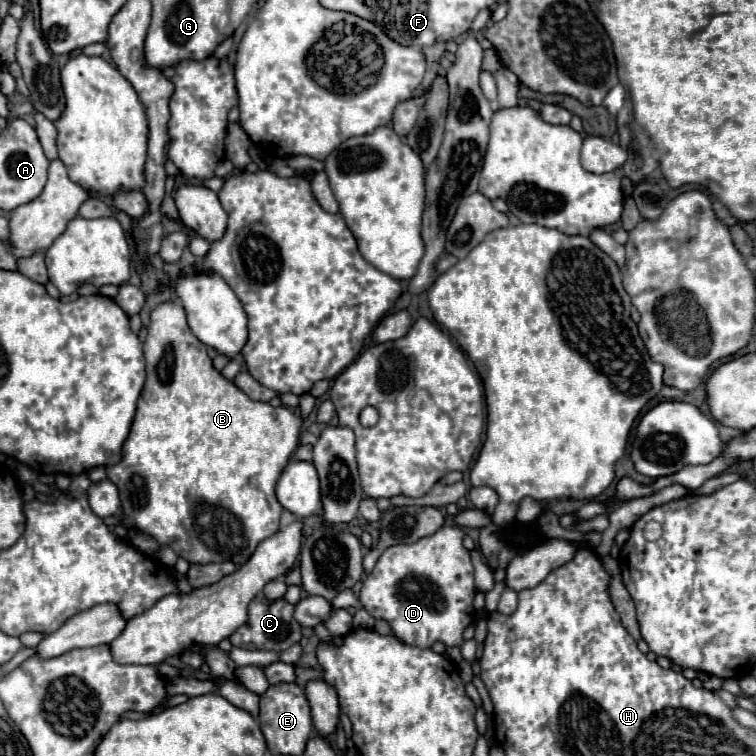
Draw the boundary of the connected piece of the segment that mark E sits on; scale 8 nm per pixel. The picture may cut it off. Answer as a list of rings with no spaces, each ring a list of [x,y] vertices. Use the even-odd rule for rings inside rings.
[[[297,683],[271,685],[261,695],[259,723],[261,723],[261,731],[265,735],[265,741],[267,741],[267,749],[273,755],[301,755],[313,733],[311,709],[309,709],[309,701],[307,701],[303,689]]]

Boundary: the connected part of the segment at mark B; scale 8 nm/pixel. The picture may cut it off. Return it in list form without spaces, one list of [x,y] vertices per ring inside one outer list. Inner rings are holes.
[[[173,301],[159,303],[151,313],[151,323],[149,323],[147,331],[149,333],[143,343],[147,381],[145,381],[145,387],[143,387],[141,397],[137,401],[137,413],[133,417],[131,429],[129,429],[129,437],[125,439],[123,449],[121,449],[123,461],[119,461],[115,465],[107,465],[105,467],[107,477],[117,485],[117,489],[121,493],[119,495],[121,509],[135,523],[135,527],[139,527],[143,533],[155,537],[161,545],[171,545],[179,557],[185,557],[189,563],[201,563],[201,565],[223,563],[223,561],[233,561],[235,565],[243,565],[249,561],[249,557],[253,555],[257,545],[265,537],[277,533],[277,529],[279,529],[283,507],[275,497],[275,483],[277,483],[279,475],[283,473],[283,469],[287,467],[287,461],[299,443],[299,431],[301,431],[303,421],[301,421],[301,417],[291,413],[287,407],[271,407],[269,403],[261,403],[261,401],[253,401],[253,399],[245,397],[245,393],[241,393],[241,389],[237,389],[231,381],[223,379],[221,373],[213,369],[213,363],[207,357],[207,347],[201,345],[201,341],[197,341],[197,337],[187,327],[185,309],[179,303],[173,303]]]

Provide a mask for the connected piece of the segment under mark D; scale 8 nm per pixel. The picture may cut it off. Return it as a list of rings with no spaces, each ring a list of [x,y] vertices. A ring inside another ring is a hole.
[[[445,525],[433,537],[423,537],[413,545],[385,549],[359,591],[359,601],[369,615],[389,621],[395,637],[417,647],[431,647],[435,641],[459,647],[463,631],[475,615],[473,597],[473,565],[463,547],[463,531],[455,525]],[[409,581],[413,581],[413,589],[407,587]]]

